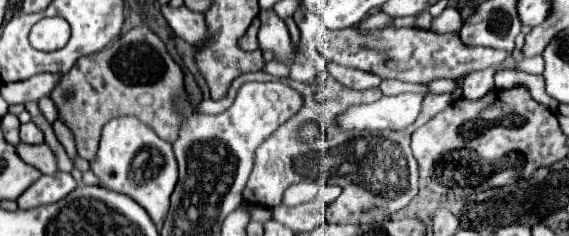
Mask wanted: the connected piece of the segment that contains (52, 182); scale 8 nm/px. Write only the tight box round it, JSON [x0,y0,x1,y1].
[18,172,76,210]

